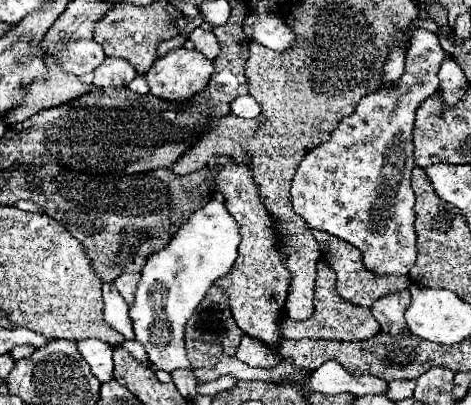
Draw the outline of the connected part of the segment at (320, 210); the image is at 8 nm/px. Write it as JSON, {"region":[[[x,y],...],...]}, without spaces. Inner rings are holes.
{"region":[[[416,28],[412,32],[404,74],[400,76],[400,80],[390,88],[382,88],[376,94],[364,96],[364,100],[360,100],[360,104],[356,106],[356,112],[352,116],[346,116],[338,124],[330,142],[314,148],[302,158],[292,178],[290,196],[298,216],[302,216],[310,228],[340,236],[340,240],[356,246],[362,252],[362,264],[368,272],[406,276],[416,262],[414,192],[410,186],[410,172],[414,168],[414,112],[422,100],[436,92],[436,86],[440,84],[438,70],[444,58],[446,52],[440,48],[438,36],[424,28]]]}

